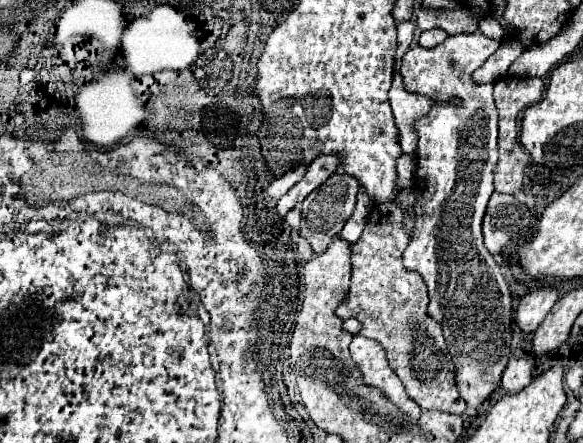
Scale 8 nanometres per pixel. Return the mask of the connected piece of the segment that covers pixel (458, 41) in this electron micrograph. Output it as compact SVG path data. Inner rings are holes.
M475 31L475 33L457 33L457 35L451 35L447 37L441 45L433 47L433 49L427 49L427 47L411 47L405 57L403 57L403 63L401 63L401 75L403 75L403 83L405 83L405 89L411 91L411 93L421 93L425 97L431 97L435 99L439 105L435 109L429 111L427 117L419 119L415 123L415 129L417 129L417 135L419 135L419 143L417 143L417 151L415 151L415 157L417 160L416 178L414 182L414 191L417 195L417 201L415 201L415 215L417 215L417 223L415 223L415 237L411 239L411 243L407 245L405 253L403 253L403 263L407 269L419 273L427 285L427 291L429 291L429 315L443 327L443 335L445 335L445 341L447 341L447 347L449 347L449 353L453 355L453 363L455 363L455 383L457 383L457 389L459 389L459 395L467 401L469 407L477 409L481 407L493 391L497 391L501 387L501 375L503 375L503 369L507 367L507 361L511 357L511 333L513 333L513 309L511 309L511 293L509 293L509 287L505 283L505 277L501 273L501 267L497 265L497 261L493 259L493 255L487 251L487 247L483 245L483 217L485 217L485 211L487 211L487 203L493 195L493 177L495 177L495 167L497 167L497 161L499 161L499 151L497 151L497 107L493 103L493 87L494 84L477 84L471 81L471 73L475 69L479 69L489 55L493 55L497 49L499 49L499 41L493 41L489 37L485 37L481 31ZM451 97L459 97L461 99L461 105L455 107L455 105L447 105L445 101L451 99Z

